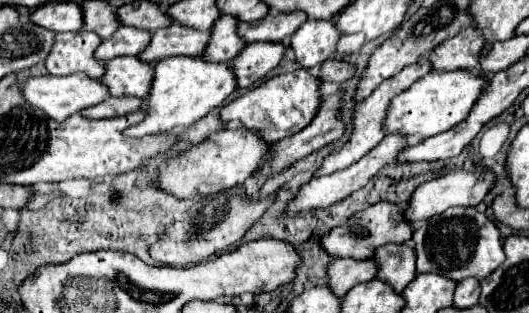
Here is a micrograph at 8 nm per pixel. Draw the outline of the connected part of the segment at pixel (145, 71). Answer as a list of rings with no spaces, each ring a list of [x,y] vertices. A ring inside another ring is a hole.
[[[125,56],[125,58],[113,58],[107,62],[107,72],[101,78],[105,86],[109,86],[111,96],[137,96],[147,100],[147,92],[151,92],[151,68],[155,68],[157,62],[143,62],[137,56]]]

